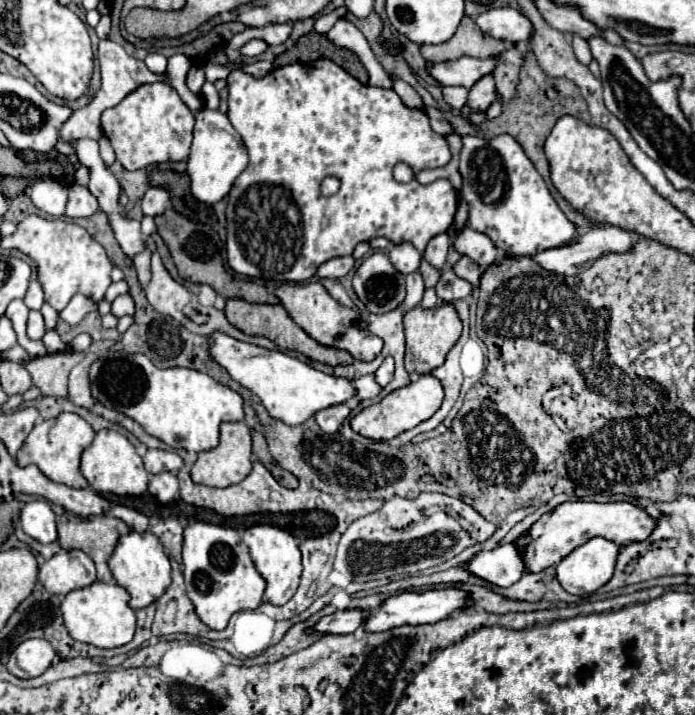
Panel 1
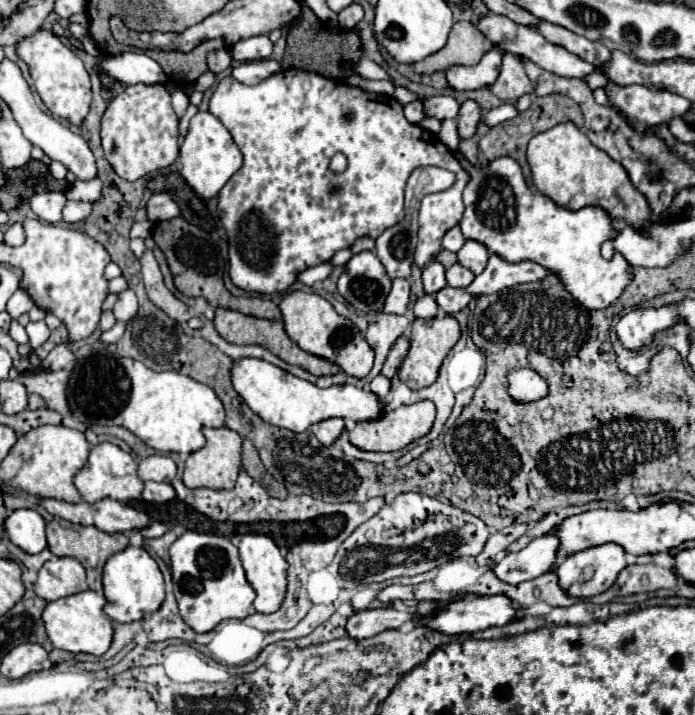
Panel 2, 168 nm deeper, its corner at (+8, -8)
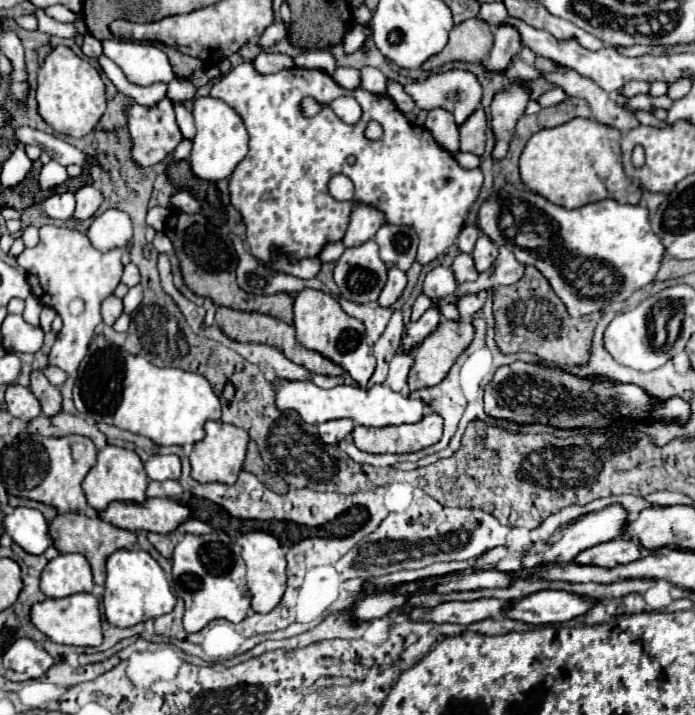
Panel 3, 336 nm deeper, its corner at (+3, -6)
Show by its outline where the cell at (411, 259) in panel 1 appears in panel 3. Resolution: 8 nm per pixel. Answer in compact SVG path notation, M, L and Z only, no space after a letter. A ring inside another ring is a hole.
M384 223L374 241L380 247L380 259L386 263L386 267L398 267L402 271L408 271L412 263L416 261L416 249L418 249L418 233L414 227L398 227Z

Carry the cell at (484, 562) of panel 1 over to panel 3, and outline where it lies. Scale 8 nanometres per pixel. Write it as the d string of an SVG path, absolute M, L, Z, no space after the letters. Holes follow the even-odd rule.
M612 505L612 507L606 507L602 511L596 511L596 513L588 513L584 519L580 521L574 521L572 525L568 525L562 533L562 537L554 539L554 541L548 541L548 547L546 551L534 551L534 553L526 553L524 559L522 559L522 567L538 567L538 563L570 563L580 551L584 549L590 549L598 543L604 543L604 541L610 541L610 539L616 539L616 537L622 537L624 535L624 523L626 523L626 511L620 507L620 505Z

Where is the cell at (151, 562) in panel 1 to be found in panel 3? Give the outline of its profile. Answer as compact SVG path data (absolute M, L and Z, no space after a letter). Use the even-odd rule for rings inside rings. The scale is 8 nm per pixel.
M120 549L106 561L106 591L102 603L108 623L116 627L132 627L146 619L170 613L176 605L176 595L170 589L166 573L150 553L142 549Z

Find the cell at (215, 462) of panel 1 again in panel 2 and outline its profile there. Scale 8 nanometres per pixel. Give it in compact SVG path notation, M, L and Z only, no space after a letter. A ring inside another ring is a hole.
M227 427L221 429L203 429L207 443L193 451L185 461L183 471L183 483L191 489L195 487L209 487L209 489L233 489L235 479L239 475L241 467L241 435L237 431L231 431Z

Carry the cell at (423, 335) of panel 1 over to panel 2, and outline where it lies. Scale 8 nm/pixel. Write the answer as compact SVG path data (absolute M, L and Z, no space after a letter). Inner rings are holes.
M445 315L445 317L433 317L429 321L415 319L411 325L411 333L413 333L413 345L399 369L399 379L405 385L409 385L409 389L423 389L423 387L429 387L437 379L443 359L461 337L461 327L455 317Z

